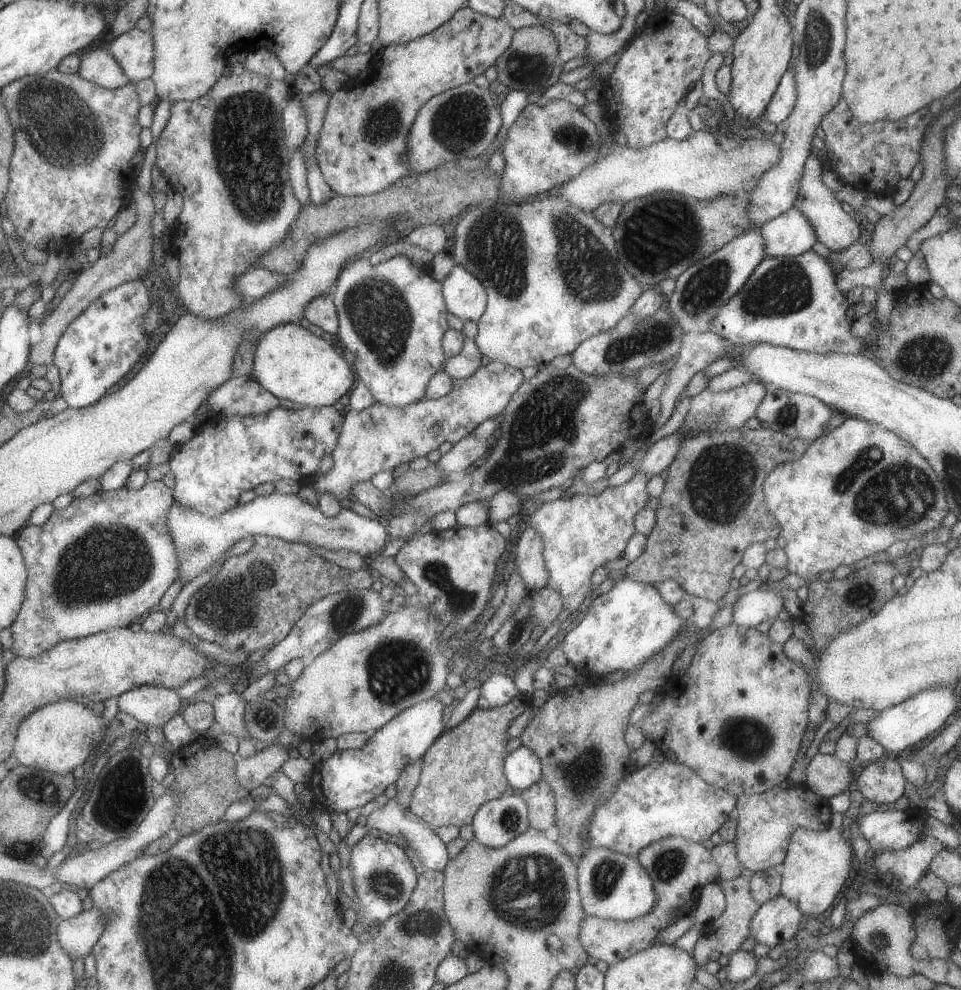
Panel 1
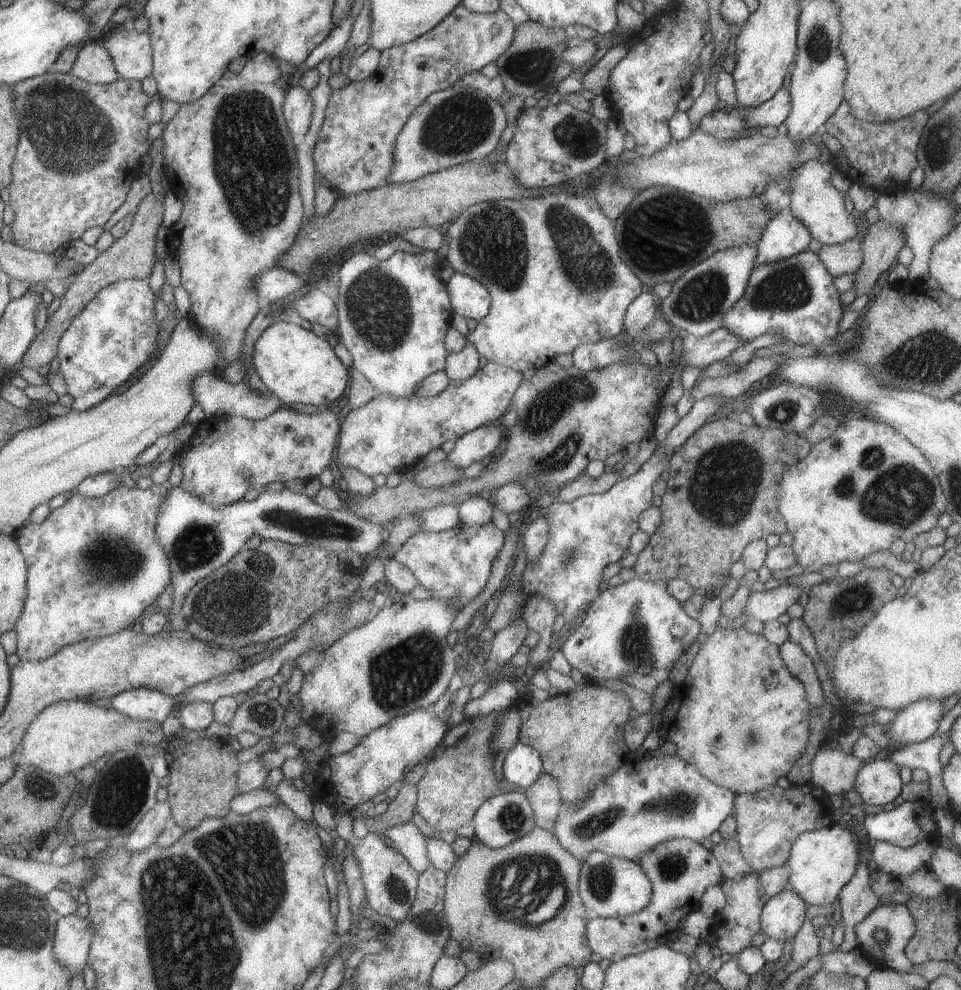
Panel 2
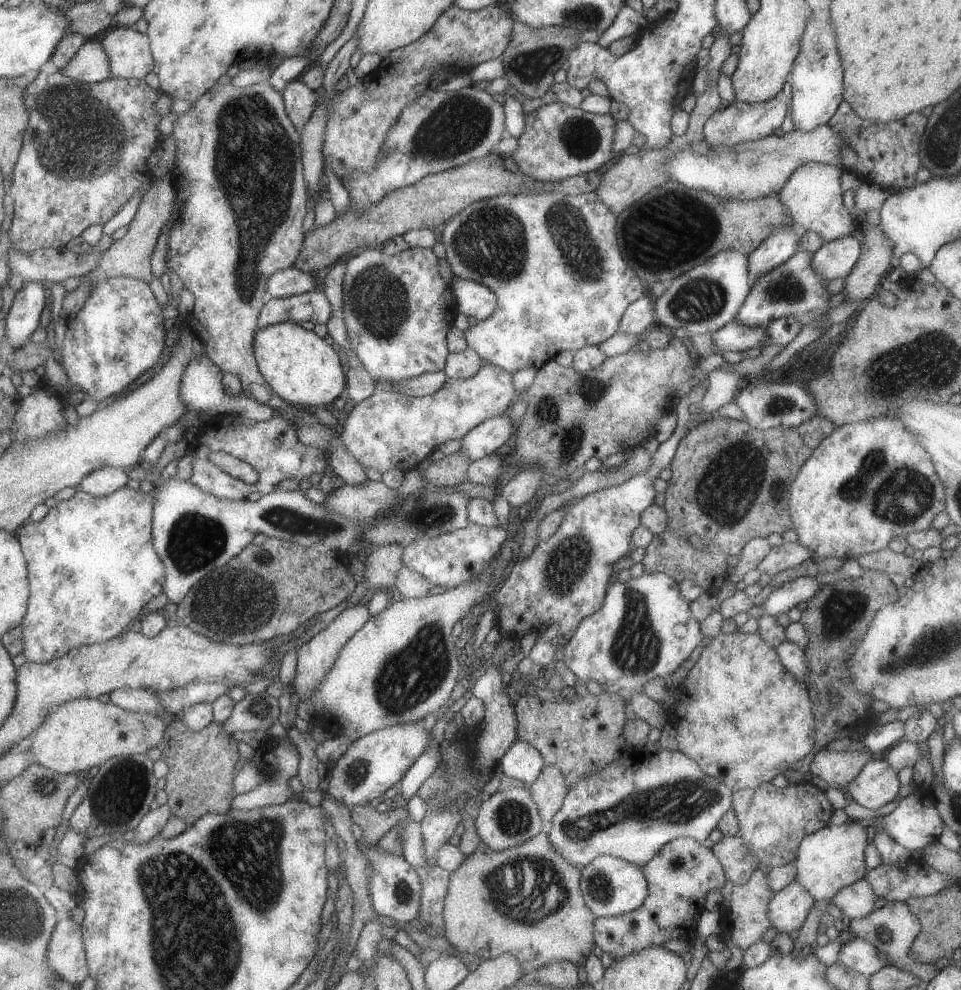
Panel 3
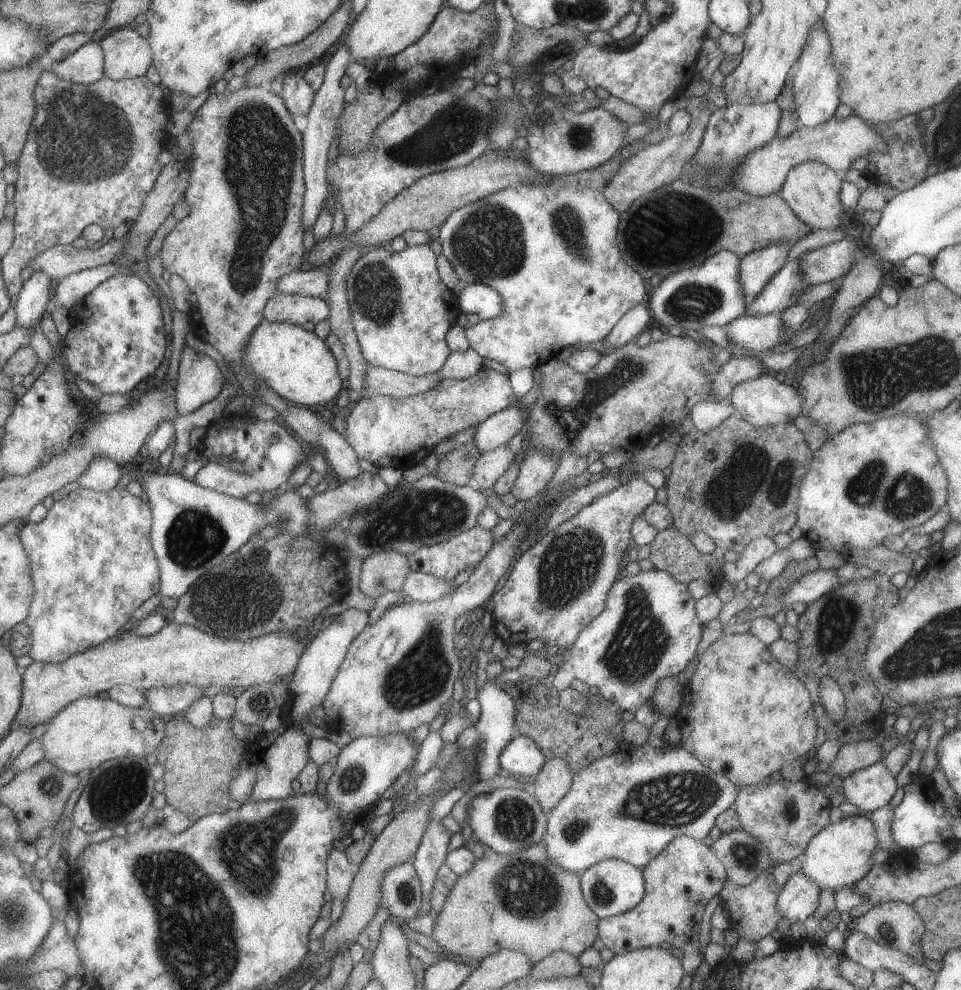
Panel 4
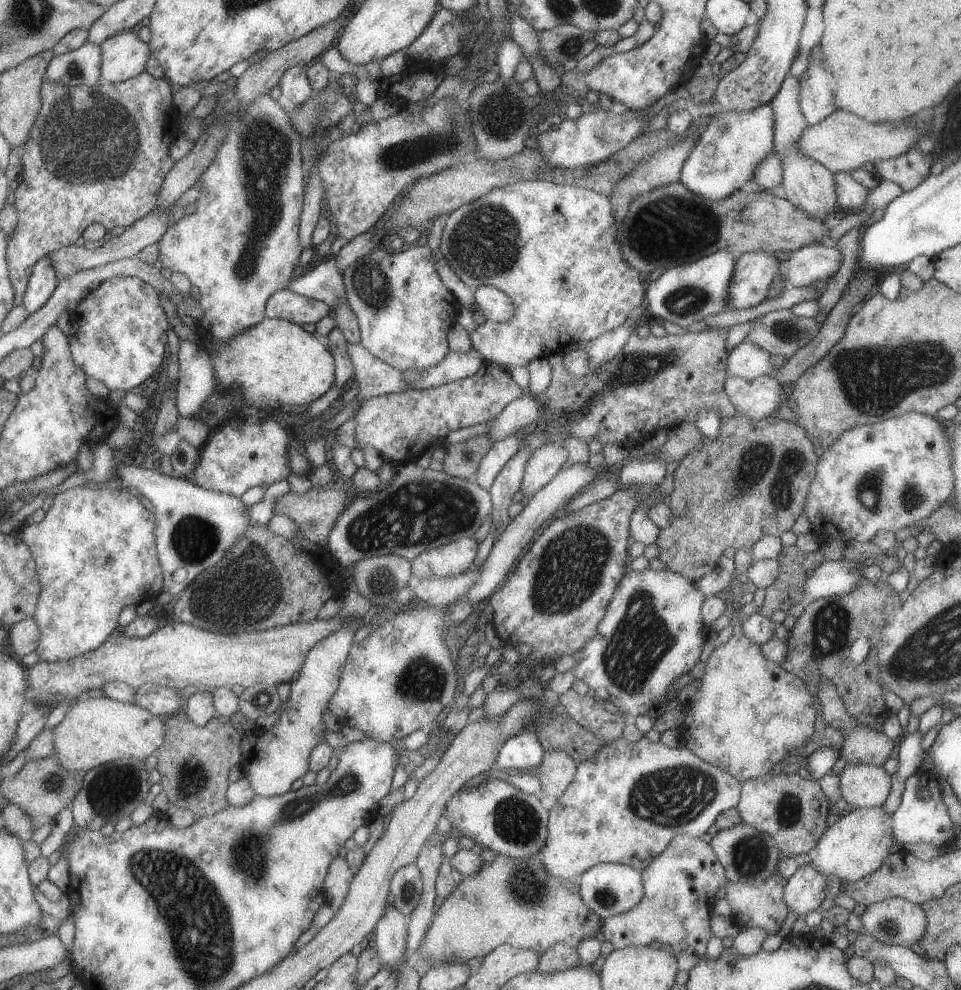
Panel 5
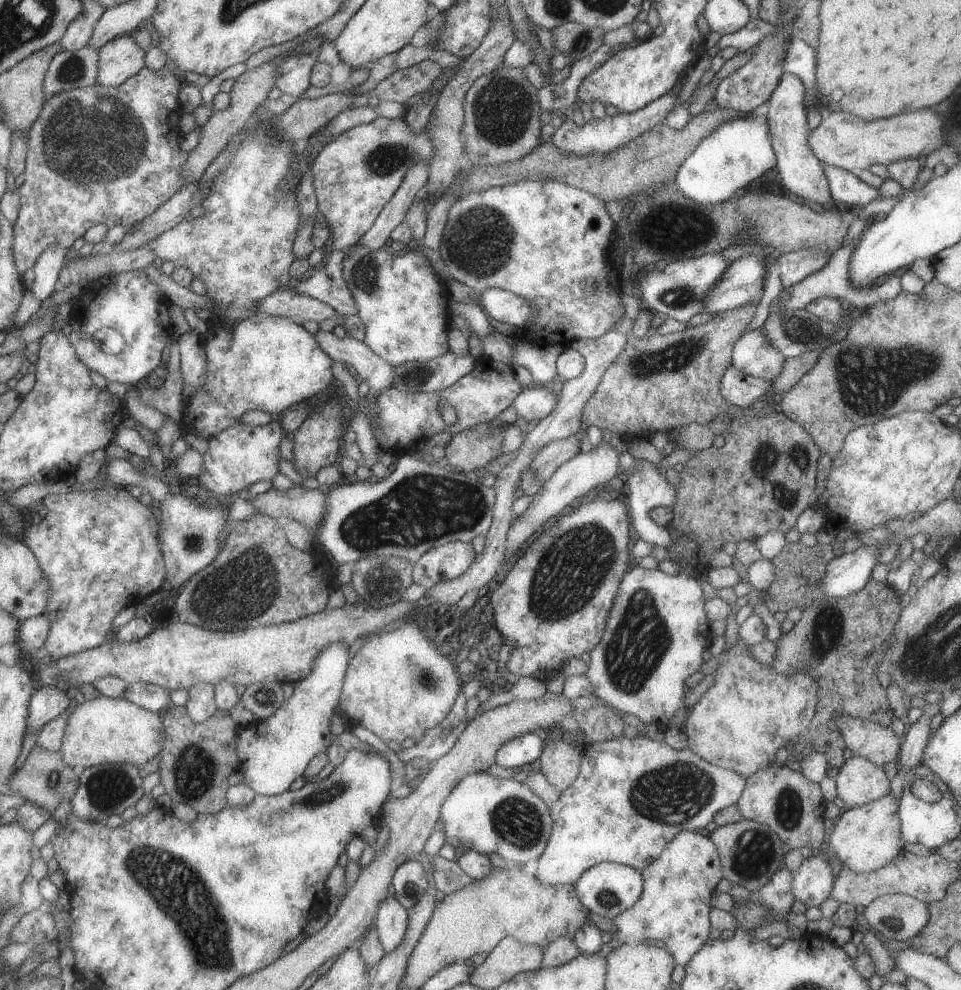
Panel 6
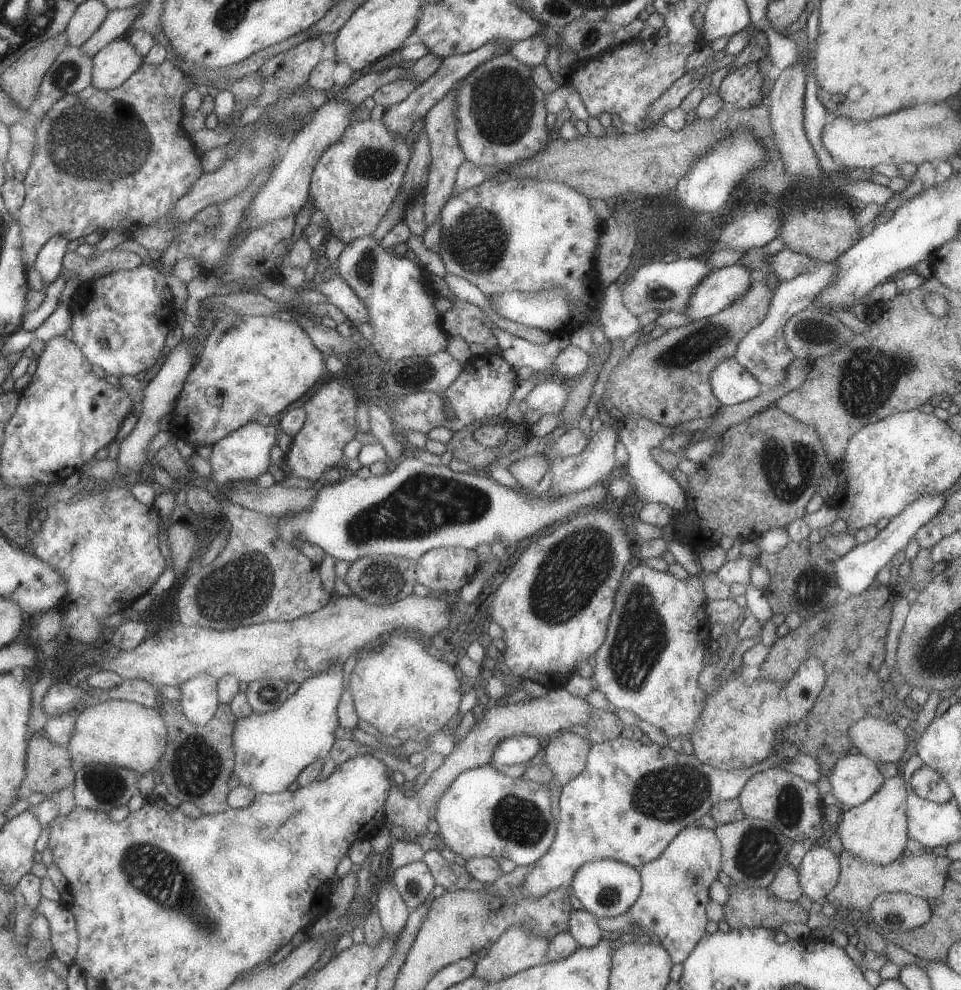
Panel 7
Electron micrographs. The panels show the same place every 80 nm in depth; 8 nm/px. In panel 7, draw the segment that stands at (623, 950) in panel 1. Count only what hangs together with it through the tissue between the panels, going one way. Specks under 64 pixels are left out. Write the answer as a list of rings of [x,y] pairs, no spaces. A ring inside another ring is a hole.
[[[700,824],[685,827],[679,831],[667,848],[657,858],[646,862],[638,869],[642,884],[639,896],[626,912],[630,921],[637,929],[630,930],[634,938],[640,935],[657,936],[659,944],[669,953],[672,964],[683,962],[683,959],[693,950],[694,944],[705,934],[705,923],[708,918],[705,914],[707,903],[707,887],[717,879],[717,872],[721,870],[721,845],[715,831]]]

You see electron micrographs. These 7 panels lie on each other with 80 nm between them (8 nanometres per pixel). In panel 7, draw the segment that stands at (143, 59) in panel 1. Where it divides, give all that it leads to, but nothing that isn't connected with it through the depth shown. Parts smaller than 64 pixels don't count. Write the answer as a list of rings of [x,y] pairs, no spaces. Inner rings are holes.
[[[125,36],[112,40],[91,58],[90,85],[106,91],[118,87],[142,63]]]

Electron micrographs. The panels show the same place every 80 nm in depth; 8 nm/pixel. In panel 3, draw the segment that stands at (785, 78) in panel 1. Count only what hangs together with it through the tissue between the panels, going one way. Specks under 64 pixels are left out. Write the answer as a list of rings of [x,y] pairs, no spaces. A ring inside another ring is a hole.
[[[777,96],[760,103],[744,103],[743,101],[731,101],[725,108],[719,108],[710,113],[702,128],[704,141],[711,147],[729,147],[756,141],[772,134],[776,127],[781,126],[783,118],[787,114],[787,108],[782,97]]]

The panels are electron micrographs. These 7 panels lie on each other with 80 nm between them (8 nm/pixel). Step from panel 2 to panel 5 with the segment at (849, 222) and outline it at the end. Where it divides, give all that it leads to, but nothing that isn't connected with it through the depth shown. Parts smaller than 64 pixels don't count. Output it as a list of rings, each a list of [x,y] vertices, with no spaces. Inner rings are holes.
[[[787,74],[781,86],[770,100],[773,113],[773,146],[782,163],[782,181],[779,194],[793,206],[805,211],[807,216],[814,219],[828,219],[833,222],[837,209],[835,183],[832,172],[829,172],[821,163],[805,156],[797,146],[798,138],[808,125],[800,109],[800,84],[796,77]]]

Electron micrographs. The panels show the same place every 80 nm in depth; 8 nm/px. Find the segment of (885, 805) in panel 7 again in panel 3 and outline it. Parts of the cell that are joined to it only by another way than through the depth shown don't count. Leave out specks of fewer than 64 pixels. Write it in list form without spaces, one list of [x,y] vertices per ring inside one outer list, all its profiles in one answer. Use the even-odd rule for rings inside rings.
[[[849,818],[840,825],[827,825],[813,834],[804,836],[799,843],[793,864],[796,868],[796,882],[814,900],[830,900],[843,887],[861,879],[865,871],[863,849],[871,842],[870,826],[866,822]]]

